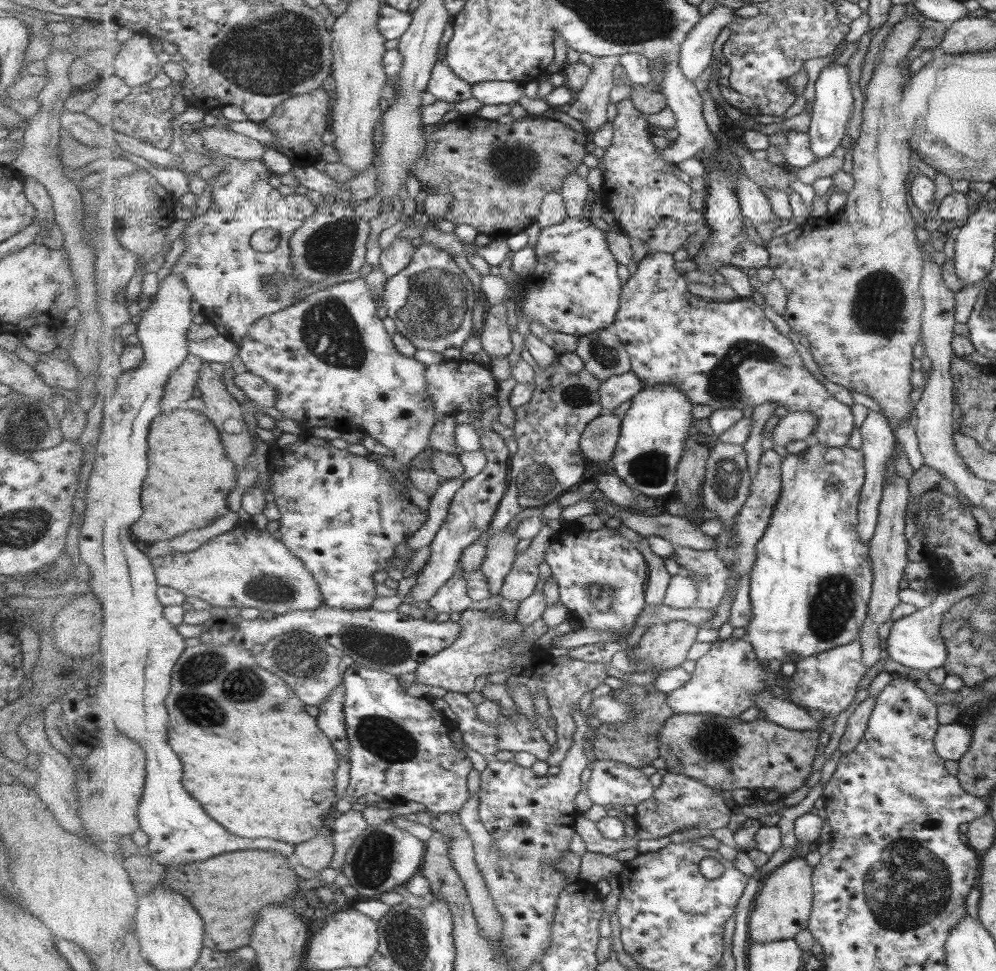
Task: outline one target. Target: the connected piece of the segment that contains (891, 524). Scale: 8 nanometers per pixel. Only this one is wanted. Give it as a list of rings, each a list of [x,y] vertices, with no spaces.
[[[894,476],[887,480],[884,490],[878,525],[870,544],[870,558],[874,568],[874,591],[870,600],[870,612],[866,623],[861,629],[860,641],[863,646],[863,664],[868,670],[881,660],[883,648],[881,648],[881,638],[879,638],[879,628],[891,619],[893,610],[901,604],[900,592],[902,591],[901,581],[905,578],[905,568],[907,568],[907,536],[905,536],[905,522],[907,522],[907,497],[908,480],[901,476]]]

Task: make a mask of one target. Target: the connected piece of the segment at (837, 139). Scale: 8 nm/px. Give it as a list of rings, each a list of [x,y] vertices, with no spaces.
[[[834,65],[821,70],[815,82],[815,101],[812,108],[811,148],[815,152],[815,158],[823,160],[829,158],[847,136],[847,124],[853,108],[853,90],[849,83],[849,71],[847,72],[845,65]]]

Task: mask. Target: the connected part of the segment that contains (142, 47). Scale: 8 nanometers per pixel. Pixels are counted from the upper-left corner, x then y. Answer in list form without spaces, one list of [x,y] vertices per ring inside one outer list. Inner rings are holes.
[[[125,34],[124,46],[117,49],[116,63],[111,71],[119,75],[129,86],[143,86],[164,70],[157,58],[150,35]]]

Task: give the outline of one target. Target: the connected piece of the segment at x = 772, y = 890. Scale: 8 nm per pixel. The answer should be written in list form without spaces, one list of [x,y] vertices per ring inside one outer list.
[[[806,857],[787,861],[775,870],[765,880],[759,896],[751,909],[747,923],[748,940],[750,944],[765,944],[776,940],[794,939],[800,932],[810,926],[810,916],[814,911],[814,868],[808,863]]]

